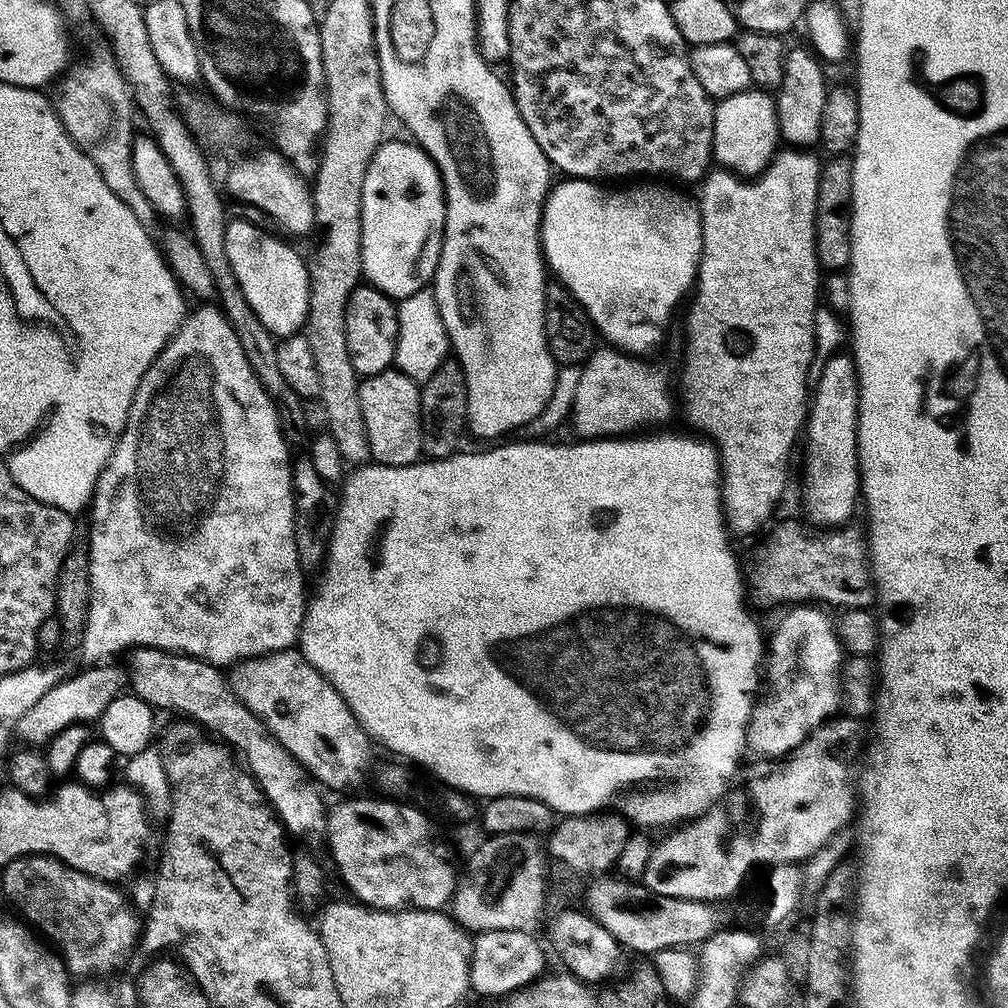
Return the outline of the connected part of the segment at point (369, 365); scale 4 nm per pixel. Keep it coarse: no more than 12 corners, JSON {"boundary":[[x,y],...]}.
{"boundary":[[361,283],[346,306],[357,377],[396,359],[397,301]]}

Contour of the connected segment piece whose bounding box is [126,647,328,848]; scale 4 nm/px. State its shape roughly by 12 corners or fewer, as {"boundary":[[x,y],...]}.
{"boundary":[[154,647],[133,695],[238,748],[285,831],[323,845],[319,787],[217,665]]}

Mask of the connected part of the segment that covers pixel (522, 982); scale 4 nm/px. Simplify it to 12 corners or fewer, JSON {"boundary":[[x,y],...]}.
{"boundary":[[522,928],[475,933],[473,993],[507,998],[545,975]]}

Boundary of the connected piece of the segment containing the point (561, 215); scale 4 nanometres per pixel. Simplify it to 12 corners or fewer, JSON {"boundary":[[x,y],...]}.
{"boundary":[[564,178],[547,271],[630,356],[700,270],[700,209],[659,183]]}

